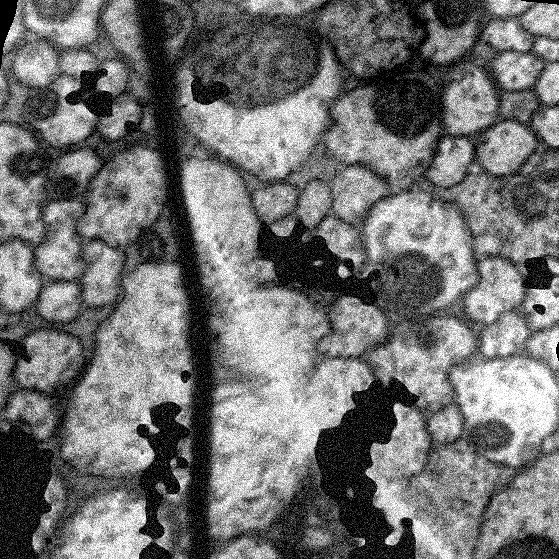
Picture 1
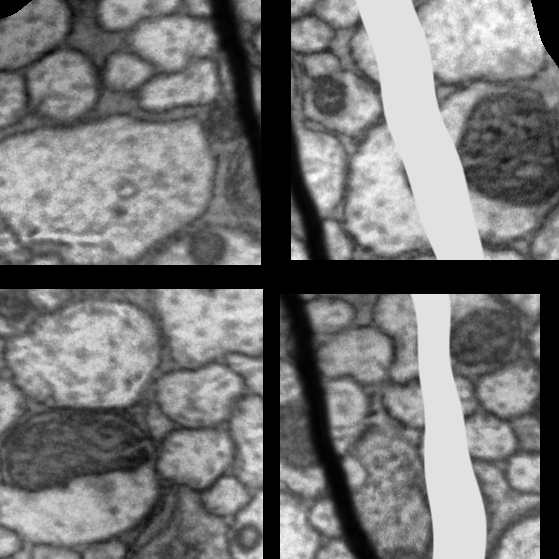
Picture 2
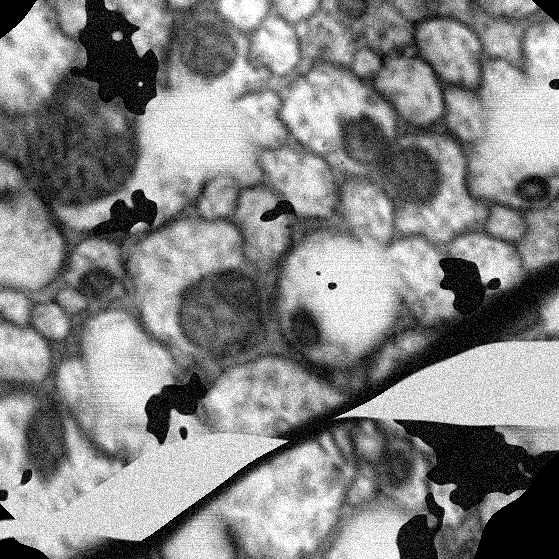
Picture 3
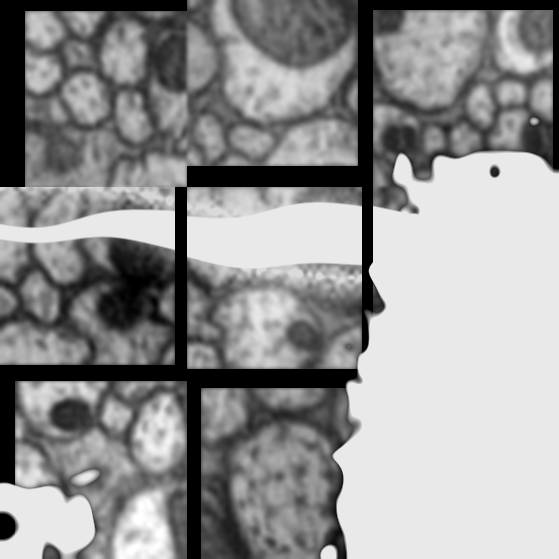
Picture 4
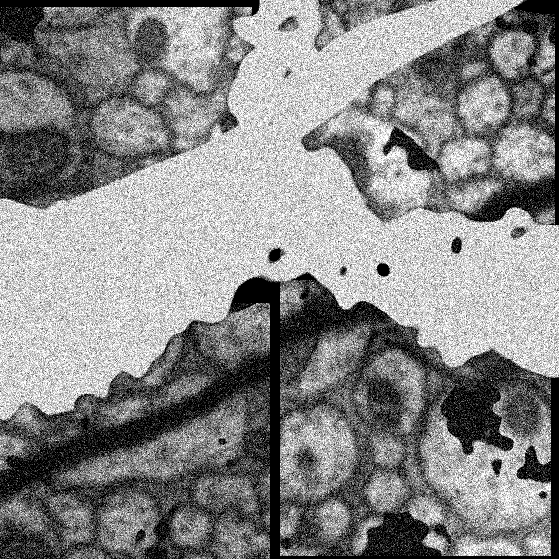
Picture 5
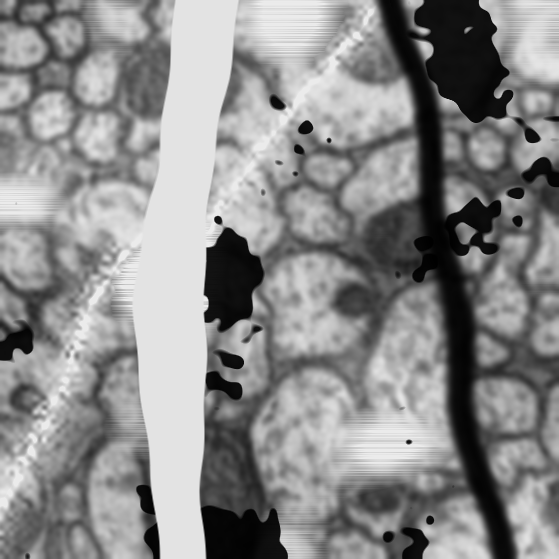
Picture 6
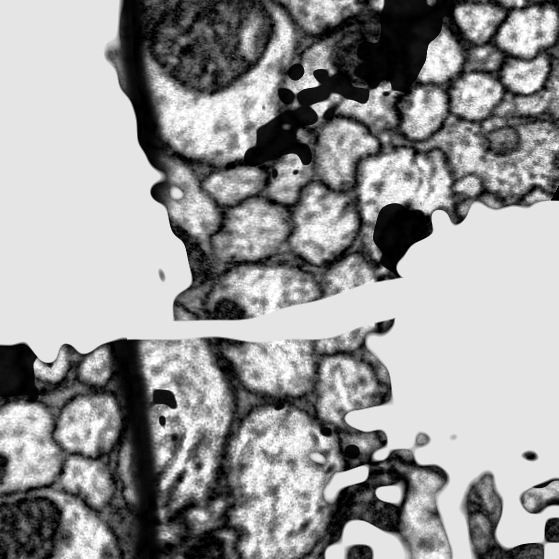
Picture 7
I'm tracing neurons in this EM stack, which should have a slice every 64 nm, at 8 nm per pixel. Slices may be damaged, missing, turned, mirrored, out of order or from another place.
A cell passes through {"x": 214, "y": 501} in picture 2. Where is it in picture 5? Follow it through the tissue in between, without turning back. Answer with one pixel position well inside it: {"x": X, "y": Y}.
{"x": 149, "y": 87}

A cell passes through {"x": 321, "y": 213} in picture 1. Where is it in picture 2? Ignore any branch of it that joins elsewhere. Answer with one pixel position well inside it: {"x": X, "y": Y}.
{"x": 319, "y": 315}

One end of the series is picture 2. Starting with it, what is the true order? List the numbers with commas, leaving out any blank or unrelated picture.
2, 6, 3, 7, 4, 5, 1

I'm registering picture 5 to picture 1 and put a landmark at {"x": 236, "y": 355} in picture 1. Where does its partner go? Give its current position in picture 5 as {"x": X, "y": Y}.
{"x": 207, "y": 342}

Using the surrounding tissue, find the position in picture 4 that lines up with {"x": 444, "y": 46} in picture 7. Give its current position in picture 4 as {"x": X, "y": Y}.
{"x": 116, "y": 45}

